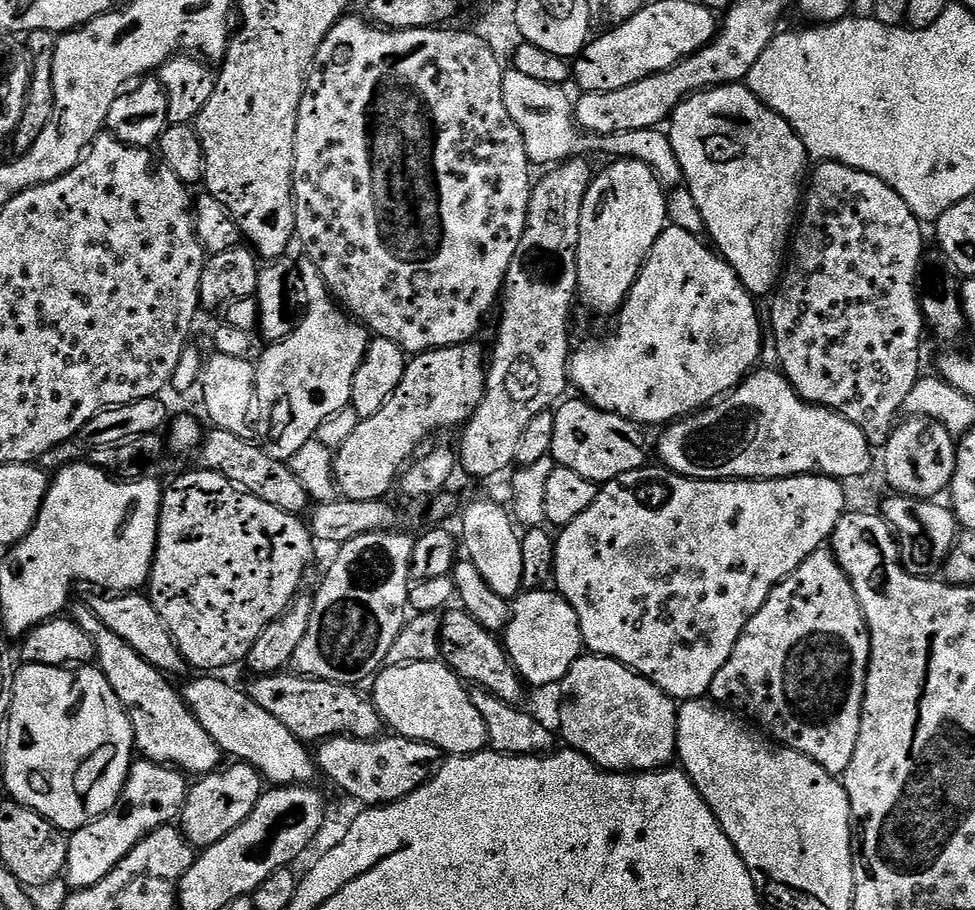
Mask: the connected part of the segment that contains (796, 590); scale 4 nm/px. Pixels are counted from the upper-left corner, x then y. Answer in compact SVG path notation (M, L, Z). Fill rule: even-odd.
M827 547L819 548L814 554L806 557L802 562L802 566L798 566L798 570L791 572L772 591L770 598L766 598L762 610L758 610L758 614L754 614L754 618L750 618L750 622L742 630L742 634L730 654L726 666L722 666L722 670L718 670L718 674L714 674L710 696L715 703L739 714L741 717L747 718L753 725L761 724L765 728L763 731L777 745L792 748L804 756L809 756L814 762L818 762L818 766L826 769L831 776L840 778L843 777L844 772L850 766L850 762L854 758L854 750L858 746L860 719L864 713L864 682L868 678L868 663L870 662L871 653L872 642L868 633L868 622L856 597L854 586L839 561L836 560L833 552Z

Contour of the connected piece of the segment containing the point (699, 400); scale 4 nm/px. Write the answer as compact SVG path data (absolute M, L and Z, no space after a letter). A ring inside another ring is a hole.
M675 226L665 228L664 233L658 238L658 242L652 247L652 252L648 255L648 261L644 263L644 268L640 272L640 277L634 282L630 290L628 299L624 302L624 307L618 313L620 321L616 324L612 336L605 340L588 340L580 349L573 351L570 356L570 380L577 388L579 395L588 403L600 408L602 411L613 412L615 415L628 417L640 426L646 424L660 424L667 426L673 420L680 420L684 416L690 416L693 412L699 412L702 408L707 408L709 404L721 399L725 394L737 388L740 381L749 375L757 367L760 360L760 343L764 336L760 333L760 316L756 313L757 301L751 292L744 287L741 280L736 277L736 272L723 256L717 254L699 235L688 233L684 229Z

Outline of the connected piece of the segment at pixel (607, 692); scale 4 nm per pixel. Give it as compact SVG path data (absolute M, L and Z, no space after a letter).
M582 654L570 666L562 681L564 701L562 702L562 724L559 735L569 749L588 756L598 767L606 772L623 772L639 774L655 772L669 767L671 760L677 759L676 750L676 718L678 715L677 701L666 695L648 677L627 668L617 660L605 656Z

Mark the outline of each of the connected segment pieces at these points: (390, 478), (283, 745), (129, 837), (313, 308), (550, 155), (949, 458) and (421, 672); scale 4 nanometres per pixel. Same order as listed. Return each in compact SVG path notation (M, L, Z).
M469 342L421 352L405 363L402 382L398 382L386 406L382 406L378 414L361 420L354 434L350 434L350 438L346 438L346 442L342 442L342 446L335 449L332 471L339 495L343 499L358 502L385 499L406 465L417 455L416 444L422 443L427 436L432 436L443 428L459 429L472 419L482 402L484 389L488 386L486 352L476 344L478 343Z
M204 674L199 678L201 680L192 680L182 688L182 695L188 708L196 715L198 722L202 722L225 757L232 756L228 758L242 764L251 764L265 781L276 786L308 786L313 783L312 779L318 776L318 765L313 753L304 749L307 748L305 741L290 734L290 730L286 730L286 726L282 726L274 714L266 714L266 710L262 710L262 706L258 706L258 702L254 702L243 687L235 688L224 680L215 680L217 677L212 674Z
M137 759L128 771L128 781L116 807L68 836L66 880L73 884L71 887L79 890L102 882L151 832L171 825L175 821L172 819L184 811L189 787L190 780L185 773L167 764Z
M311 262L299 265L300 274L306 281L304 299L306 307L300 324L285 340L267 345L268 349L255 361L256 390L261 401L268 403L268 444L266 450L274 458L290 461L308 440L315 437L318 426L338 410L349 407L352 398L354 374L362 362L370 343L370 332L359 320L353 318L328 290L328 283Z
M509 67L504 73L502 98L510 117L521 131L526 154L533 165L563 164L565 160L584 158L592 154L588 152L604 152L614 144L613 137L581 129L576 123L573 97L568 97L564 91L561 85L537 82L535 78L529 78L526 74L518 74L518 70L513 67Z
M914 416L905 421L893 427L887 444L883 445L887 455L887 487L914 500L931 500L939 497L939 492L947 493L956 469L957 437L937 420Z
M439 659L398 665L396 668L385 666L380 669L372 686L370 699L380 712L381 721L387 727L389 724L392 727L389 729L395 735L432 744L448 756L473 756L475 752L483 752L488 748L486 722L478 712L478 706L474 706L472 692L466 687L465 681Z

